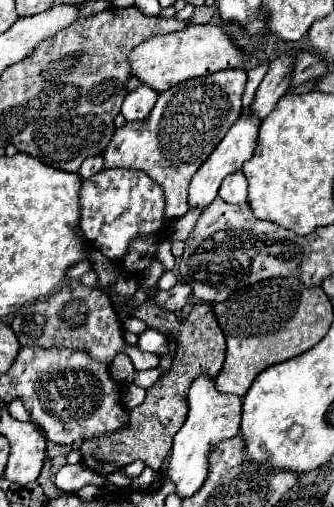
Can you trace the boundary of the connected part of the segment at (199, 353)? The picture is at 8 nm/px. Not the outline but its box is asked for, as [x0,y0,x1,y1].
[79,300,225,476]

